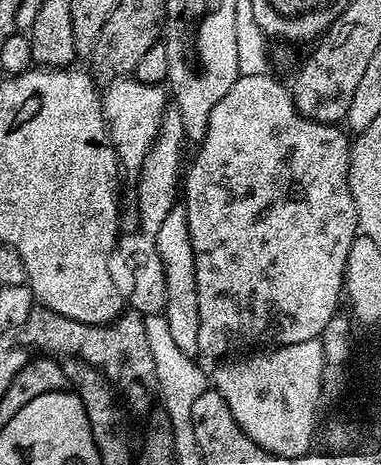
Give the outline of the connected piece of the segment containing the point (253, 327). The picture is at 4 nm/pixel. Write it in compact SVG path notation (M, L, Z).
M269 72L264 75L239 75L236 83L232 83L228 95L224 95L224 99L220 99L220 103L212 107L212 115L208 115L206 138L197 146L198 154L191 165L189 162L184 173L188 235L192 235L192 251L196 259L196 299L200 299L198 353L201 356L225 358L227 355L249 350L246 348L257 341L267 341L267 346L277 347L321 338L328 323L339 312L338 300L341 302L344 297L348 251L354 238L360 233L356 203L348 187L351 144L351 138L338 125L325 125L305 117L296 107L293 92L287 86L285 89Z

